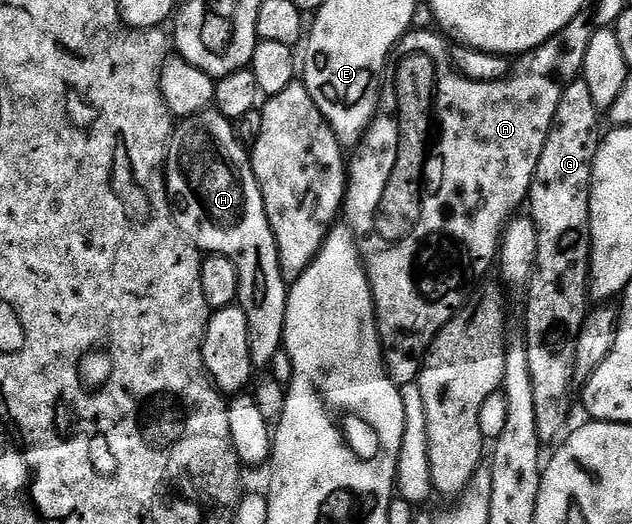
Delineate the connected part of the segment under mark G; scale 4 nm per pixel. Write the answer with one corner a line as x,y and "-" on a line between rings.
582,80
569,82
563,89
562,99
556,108
554,123
544,144
544,152
540,152
540,160
536,164
536,172
528,195
528,207
530,206
528,214
538,233
538,247
534,252
533,270
528,278
530,291
526,294
524,345
534,389
538,433
542,436
557,432
558,420
564,409
564,404
557,400
556,393
562,388
562,380
558,371
559,349
567,341
565,338
569,334
569,338
578,334
588,315
586,295
590,258
590,181
594,171
594,153
598,151
600,141
598,119
600,119
600,113
592,102
588,84

